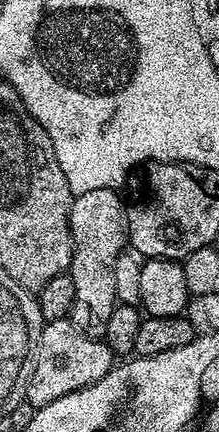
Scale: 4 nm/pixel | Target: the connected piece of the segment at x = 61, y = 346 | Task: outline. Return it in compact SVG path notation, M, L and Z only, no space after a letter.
M69 318L46 322L38 341L34 375L30 377L25 401L35 408L47 406L52 404L52 400L60 400L60 396L68 396L68 392L96 384L96 380L108 376L115 365L116 355L103 339L89 338L84 332L80 332L80 328L73 326Z

